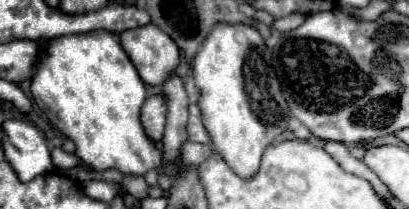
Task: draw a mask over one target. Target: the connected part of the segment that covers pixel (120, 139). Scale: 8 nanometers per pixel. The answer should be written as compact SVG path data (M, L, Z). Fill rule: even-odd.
M96 30L44 40L42 52L38 54L34 66L36 70L30 80L30 92L50 122L76 144L76 156L82 162L94 170L118 168L120 172L134 176L144 176L148 170L156 170L160 166L162 152L144 134L140 124L140 108L146 100L144 82L112 32Z

